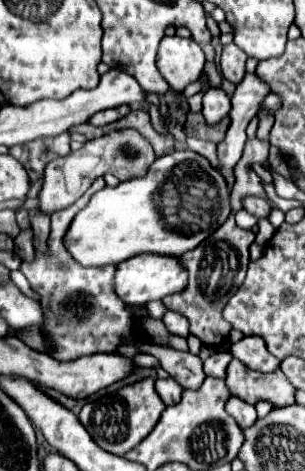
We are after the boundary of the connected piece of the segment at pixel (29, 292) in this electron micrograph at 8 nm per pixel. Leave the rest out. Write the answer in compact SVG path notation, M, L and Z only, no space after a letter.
M11 271L11 279L23 294L36 301L40 300L40 296L32 290L28 280L21 271Z

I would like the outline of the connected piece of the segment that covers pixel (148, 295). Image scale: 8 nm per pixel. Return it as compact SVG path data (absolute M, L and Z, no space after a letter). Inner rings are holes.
M142 253L116 265L114 291L126 305L146 305L148 301L162 299L172 293L180 293L186 285L186 273L180 269L176 257L152 257L152 253Z

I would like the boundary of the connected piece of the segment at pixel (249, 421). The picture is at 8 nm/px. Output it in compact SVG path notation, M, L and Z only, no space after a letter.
M234 395L226 403L226 411L236 419L240 429L248 429L248 427L252 427L256 423L256 409L254 409L254 405L250 405L246 401L240 401Z

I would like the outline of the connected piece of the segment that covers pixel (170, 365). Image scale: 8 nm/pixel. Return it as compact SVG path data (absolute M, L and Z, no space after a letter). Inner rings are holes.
M136 342L134 347L141 352L156 355L160 361L160 367L168 371L168 375L178 381L184 389L200 387L204 381L204 371L202 371L202 359L192 353L182 353L170 347L160 347L160 345L148 342Z

